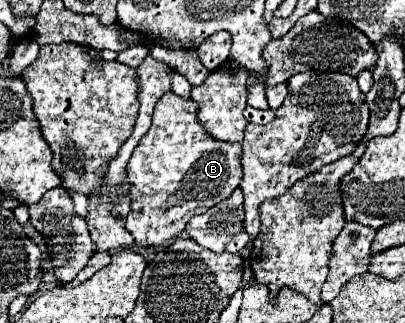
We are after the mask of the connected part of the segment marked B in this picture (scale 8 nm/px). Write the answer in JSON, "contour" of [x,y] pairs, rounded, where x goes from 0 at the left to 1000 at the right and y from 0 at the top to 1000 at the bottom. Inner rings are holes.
{"contour":[[[410,285],[380,334],[375,353],[375,390],[360,409],[360,421],[346,433],[346,446],[331,458],[326,489],[316,502],[316,557],[321,557],[321,644],[326,656],[316,663],[311,681],[311,712],[331,731],[341,762],[390,762],[405,755],[425,737],[435,737],[464,681],[484,663],[514,656],[523,638],[538,625],[558,619],[573,607],[573,594],[593,576],[598,563],[598,452],[593,446],[553,446],[499,396],[489,372],[489,328],[449,297],[435,297],[430,285]]]}

